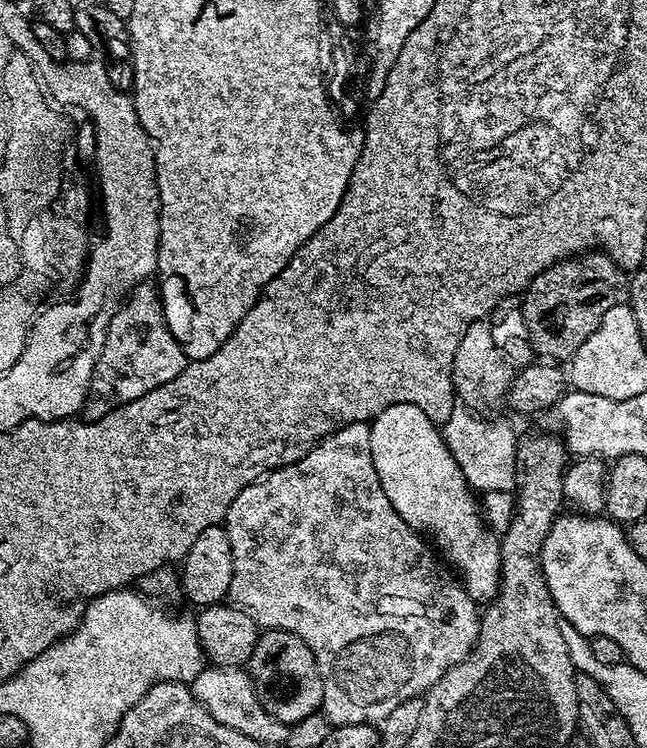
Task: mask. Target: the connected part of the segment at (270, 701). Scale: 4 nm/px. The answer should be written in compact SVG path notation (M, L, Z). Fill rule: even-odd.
M279 630L261 631L248 659L246 671L252 677L252 686L262 706L278 722L291 726L321 711L324 703L322 678L316 669L316 659L310 646L306 646L302 638Z

